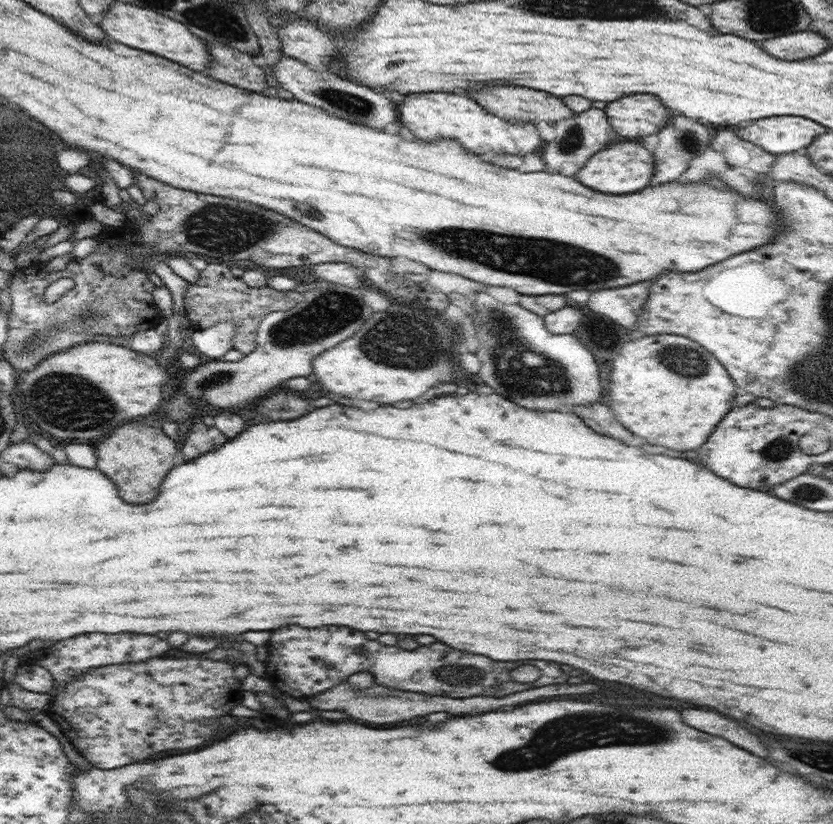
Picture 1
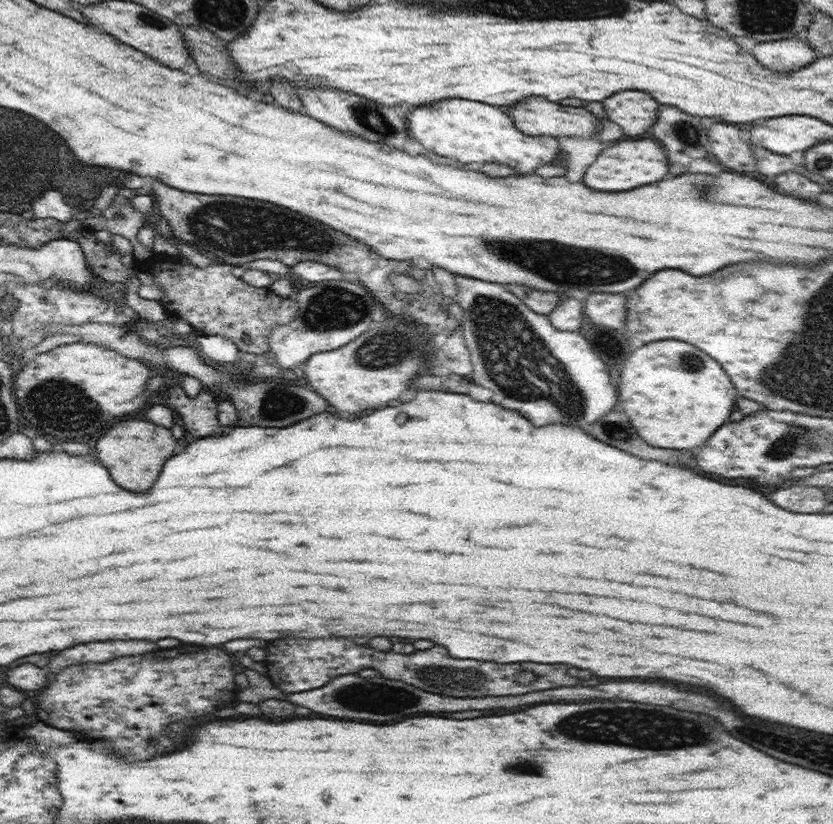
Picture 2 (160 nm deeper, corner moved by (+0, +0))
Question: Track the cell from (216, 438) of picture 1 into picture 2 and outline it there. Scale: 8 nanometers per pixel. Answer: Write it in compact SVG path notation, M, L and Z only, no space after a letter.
M178 386L170 388L170 400L178 398L174 410L178 410L180 418L184 420L184 428L192 438L206 438L220 434L220 423L217 417L217 401L214 394L201 390L199 395L188 398L188 395Z

